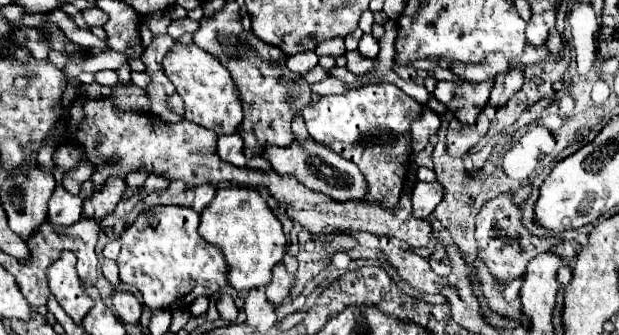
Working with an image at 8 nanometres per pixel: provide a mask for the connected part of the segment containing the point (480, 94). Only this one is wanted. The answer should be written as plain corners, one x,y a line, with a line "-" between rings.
441,80
437,82
433,96
445,102
449,112
453,112
455,118
459,118
461,122
473,124
489,102
491,86
493,86
493,80
485,80
485,82

